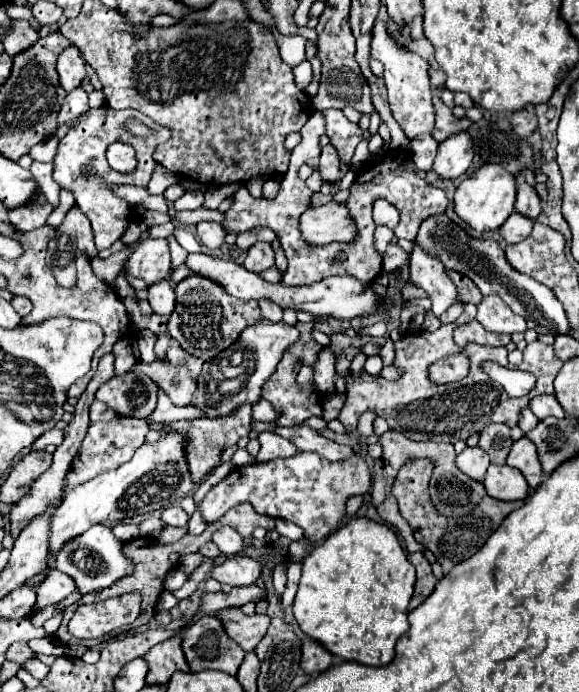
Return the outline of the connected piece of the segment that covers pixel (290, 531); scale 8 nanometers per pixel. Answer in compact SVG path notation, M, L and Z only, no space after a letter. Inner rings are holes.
M275 519L275 531L277 531L279 535L283 535L283 537L291 539L291 541L295 541L295 539L301 539L301 537L303 537L303 529L301 529L299 525L295 525L295 523L291 523L291 521L287 521L287 519Z

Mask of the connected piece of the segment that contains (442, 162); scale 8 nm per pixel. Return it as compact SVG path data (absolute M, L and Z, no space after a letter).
M461 131L439 143L433 169L441 179L457 179L469 169L473 155L475 151L473 151L471 135L467 131Z

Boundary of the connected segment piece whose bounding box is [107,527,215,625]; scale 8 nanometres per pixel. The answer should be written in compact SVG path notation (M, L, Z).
M207 527L207 531L199 537L191 537L191 535L185 535L179 543L173 543L173 545L163 545L159 543L157 539L149 539L149 537L139 537L135 541L129 541L123 545L123 553L127 559L131 559L133 563L133 573L129 577L123 577L119 581L115 581L111 587L107 587L107 597L117 597L117 595L123 595L123 593L129 593L129 591L139 591L143 595L143 603L141 603L141 615L139 615L139 625L145 625L153 615L155 615L155 605L157 605L157 599L163 591L163 579L165 575L169 573L169 555L173 551L179 551L181 555L185 553L195 553L199 551L199 547L203 543L207 543L213 535L215 527Z

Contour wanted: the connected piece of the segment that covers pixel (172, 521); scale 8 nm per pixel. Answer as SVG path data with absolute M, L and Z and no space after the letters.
M175 505L175 507L165 509L165 511L161 513L161 519L163 519L167 525L179 525L179 527L183 527L183 525L187 525L189 515L187 515L179 505Z

